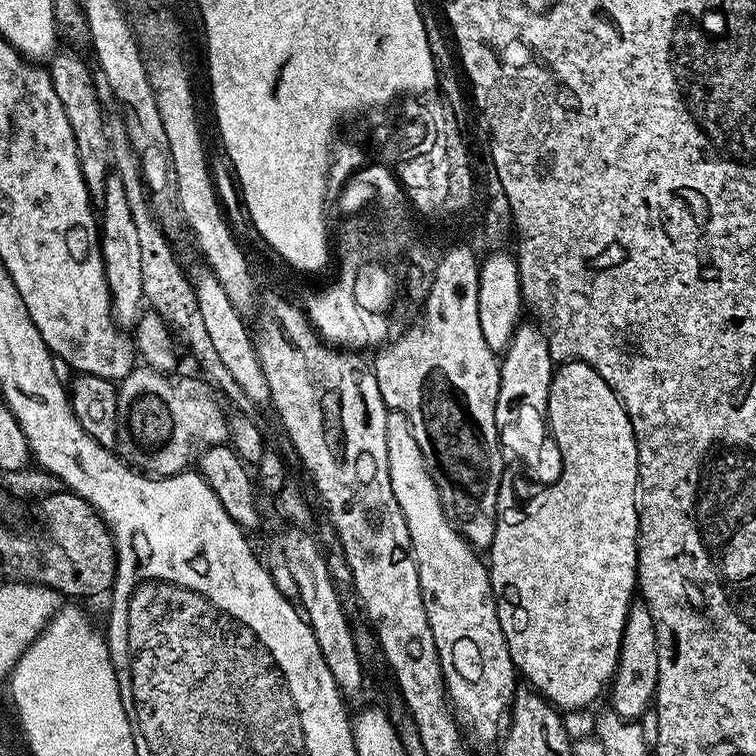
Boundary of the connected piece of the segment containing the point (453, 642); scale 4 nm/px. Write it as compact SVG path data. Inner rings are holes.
M411 433L388 434L387 466L391 490L406 518L411 555L417 566L426 618L433 632L451 711L465 733L470 732L480 744L495 745L517 691L518 673L498 622L488 568L441 506L436 483Z

